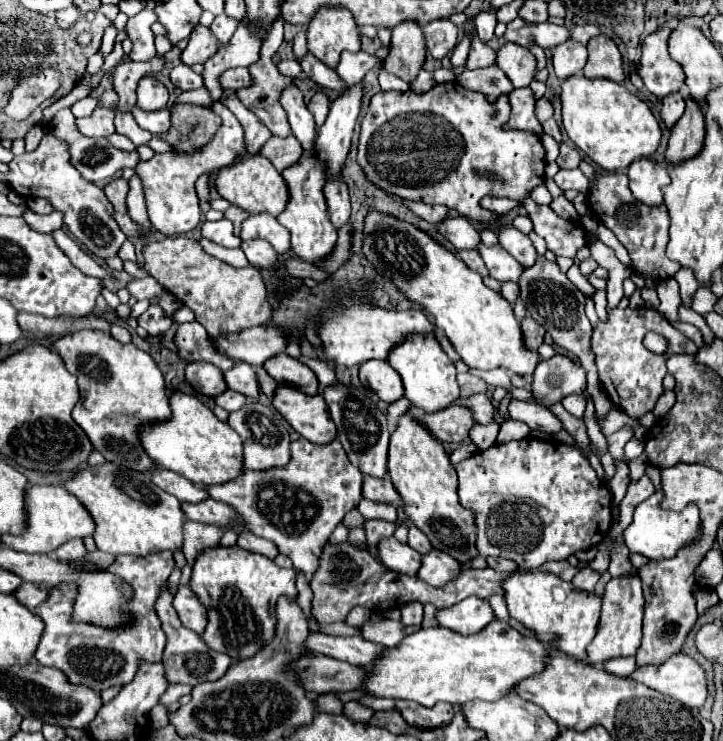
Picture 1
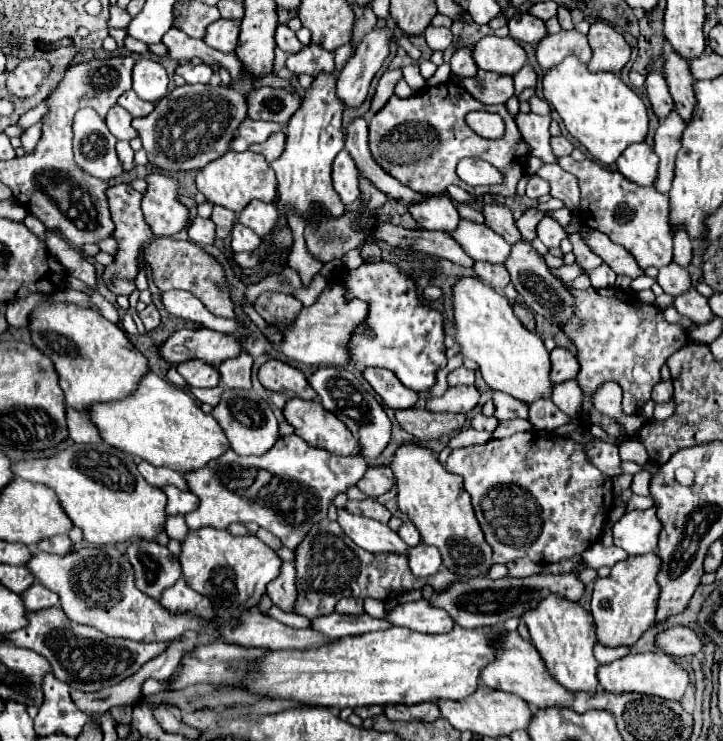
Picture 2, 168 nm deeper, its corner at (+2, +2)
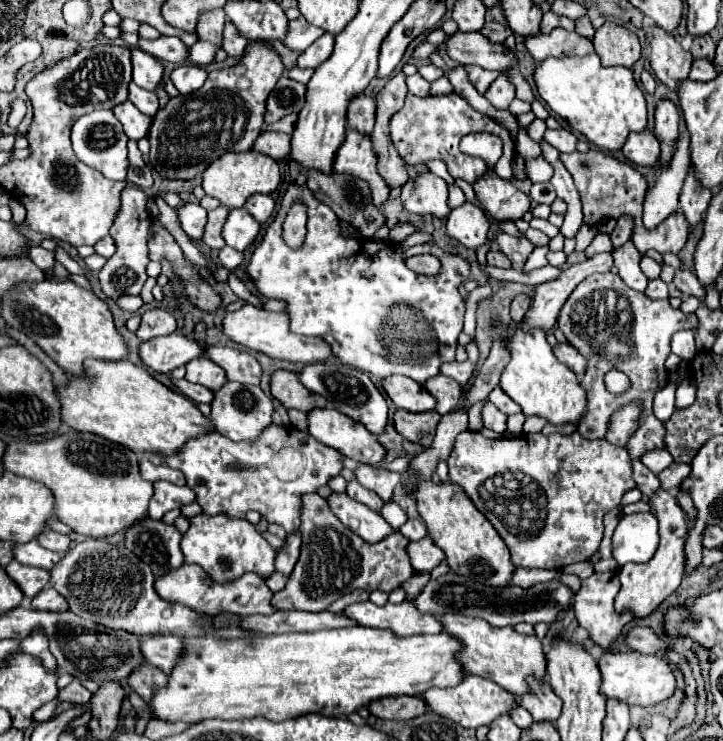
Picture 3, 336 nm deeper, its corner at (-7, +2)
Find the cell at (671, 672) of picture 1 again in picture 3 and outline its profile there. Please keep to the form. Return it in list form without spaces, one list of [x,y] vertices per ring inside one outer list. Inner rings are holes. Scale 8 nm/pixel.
[[[609,651],[601,655],[599,669],[603,677],[601,693],[613,699],[619,699],[627,705],[649,707],[669,699],[675,693],[673,669],[663,657],[657,657],[657,655],[645,655],[639,651]]]

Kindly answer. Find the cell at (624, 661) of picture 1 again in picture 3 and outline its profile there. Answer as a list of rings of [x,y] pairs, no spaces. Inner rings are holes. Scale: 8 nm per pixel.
[[[609,571],[609,573],[593,573],[589,579],[581,581],[581,589],[575,595],[575,617],[579,621],[579,625],[583,629],[587,629],[589,639],[603,651],[613,649],[615,641],[621,637],[623,627],[633,621],[631,613],[623,613],[617,615],[613,609],[613,599],[619,593],[619,577],[617,571]]]

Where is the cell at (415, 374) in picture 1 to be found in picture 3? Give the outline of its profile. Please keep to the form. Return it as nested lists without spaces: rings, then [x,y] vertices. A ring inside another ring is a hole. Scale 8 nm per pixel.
[[[289,185],[263,241],[253,251],[247,273],[255,279],[263,297],[287,301],[287,313],[291,315],[291,329],[295,333],[325,337],[333,353],[345,365],[367,371],[379,379],[405,375],[423,385],[427,379],[439,375],[443,363],[455,361],[457,337],[463,329],[465,315],[465,303],[457,287],[469,279],[469,263],[461,255],[447,253],[429,243],[397,253],[389,243],[361,241],[359,237],[353,241],[341,239],[337,215],[327,205],[321,205],[307,187]],[[293,203],[307,207],[307,237],[299,249],[287,247],[281,239],[281,225]],[[423,253],[431,253],[441,261],[437,275],[417,275],[405,267],[405,257]],[[401,309],[417,309],[417,313],[429,321],[429,329],[433,329],[433,337],[437,337],[437,349],[433,349],[433,353],[421,353],[421,357],[399,363],[401,349],[389,347],[389,317],[401,313]]]

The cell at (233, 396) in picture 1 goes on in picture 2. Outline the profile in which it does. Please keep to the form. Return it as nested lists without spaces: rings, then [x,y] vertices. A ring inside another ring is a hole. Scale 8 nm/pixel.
[[[190,387],[190,393],[200,401],[200,403],[208,403],[208,405],[216,405],[220,401],[220,395],[222,395],[222,387],[214,387],[214,389],[198,389],[198,387]]]

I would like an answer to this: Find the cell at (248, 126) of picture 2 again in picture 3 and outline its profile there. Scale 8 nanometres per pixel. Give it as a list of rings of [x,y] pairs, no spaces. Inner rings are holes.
[[[295,113],[295,115],[287,115],[287,117],[283,117],[281,121],[277,121],[277,123],[273,123],[273,125],[267,125],[265,131],[283,131],[283,133],[291,133],[295,121],[297,121],[297,113]]]

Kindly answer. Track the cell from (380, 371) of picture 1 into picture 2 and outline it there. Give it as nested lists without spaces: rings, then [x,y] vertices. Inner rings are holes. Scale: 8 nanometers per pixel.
[[[364,369],[362,377],[372,385],[372,389],[384,399],[384,403],[390,409],[408,409],[418,403],[418,393],[412,393],[412,389],[404,389],[400,381],[396,381],[394,373],[388,369]]]

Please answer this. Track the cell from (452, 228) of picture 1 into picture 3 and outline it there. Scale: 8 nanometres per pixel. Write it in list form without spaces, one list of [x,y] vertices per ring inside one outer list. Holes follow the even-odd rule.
[[[419,173],[415,179],[409,179],[401,187],[401,201],[409,213],[433,215],[447,219],[449,209],[449,189],[447,183],[433,173]]]

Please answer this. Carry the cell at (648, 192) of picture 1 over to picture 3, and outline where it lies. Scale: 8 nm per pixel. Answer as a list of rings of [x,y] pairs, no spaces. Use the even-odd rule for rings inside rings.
[[[649,131],[629,133],[629,137],[623,145],[623,155],[627,157],[627,161],[631,161],[637,167],[657,169],[661,163],[661,143]]]

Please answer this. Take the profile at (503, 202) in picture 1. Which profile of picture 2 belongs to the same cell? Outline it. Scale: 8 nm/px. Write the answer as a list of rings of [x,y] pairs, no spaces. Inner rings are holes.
[[[451,185],[447,189],[448,195],[451,197],[451,199],[456,200],[458,203],[468,203],[471,204],[474,201],[474,198],[472,195],[464,191],[462,188]]]

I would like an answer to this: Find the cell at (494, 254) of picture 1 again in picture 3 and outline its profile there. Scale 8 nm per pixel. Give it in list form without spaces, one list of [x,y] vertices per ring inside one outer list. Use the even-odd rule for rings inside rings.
[[[471,203],[453,209],[447,217],[447,237],[467,249],[477,249],[483,245],[495,249],[497,245],[493,239],[489,239],[487,233],[489,233],[489,221],[485,213]]]

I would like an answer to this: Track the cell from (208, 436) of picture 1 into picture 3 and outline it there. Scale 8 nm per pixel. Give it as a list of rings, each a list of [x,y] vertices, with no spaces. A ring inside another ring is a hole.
[[[87,361],[85,371],[85,379],[69,377],[69,385],[57,389],[63,423],[77,431],[95,433],[135,453],[155,453],[161,457],[177,455],[189,439],[217,431],[213,421],[205,417],[193,401],[153,379],[145,367],[137,367],[129,361]]]

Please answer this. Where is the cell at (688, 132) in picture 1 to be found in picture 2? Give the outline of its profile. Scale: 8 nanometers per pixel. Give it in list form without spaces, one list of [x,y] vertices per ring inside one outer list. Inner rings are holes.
[[[670,47],[664,49],[662,59],[664,59],[662,73],[664,73],[664,79],[666,79],[668,91],[670,91],[672,99],[674,99],[674,103],[676,103],[676,113],[680,117],[684,117],[686,123],[688,123],[690,117],[692,117],[692,109],[696,105],[696,97],[694,97],[694,89],[692,89],[694,77],[690,75],[688,61],[684,61]]]

